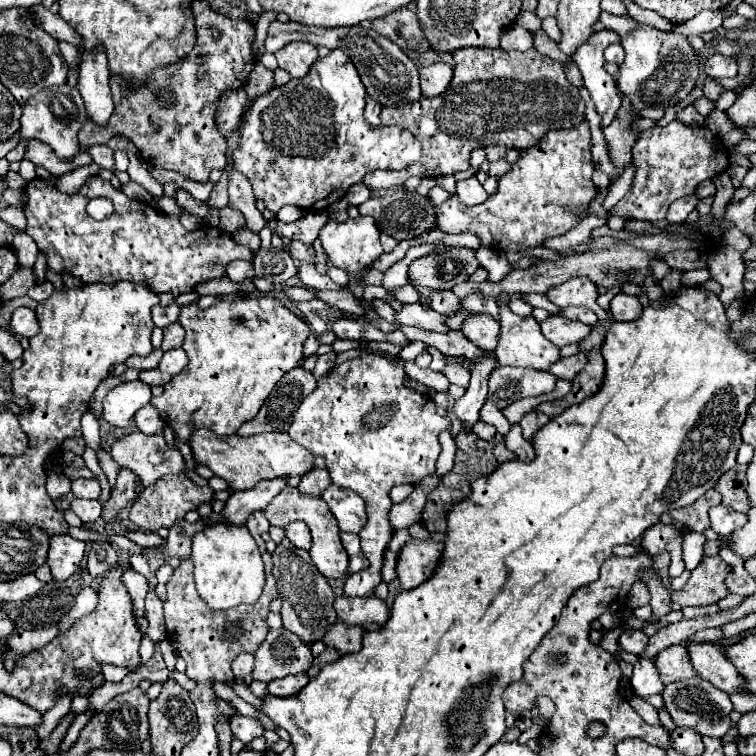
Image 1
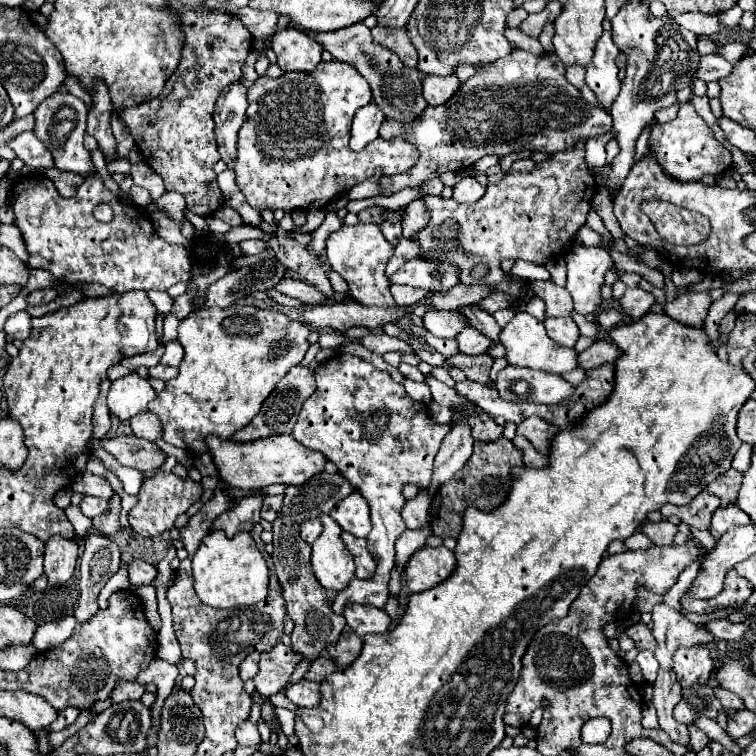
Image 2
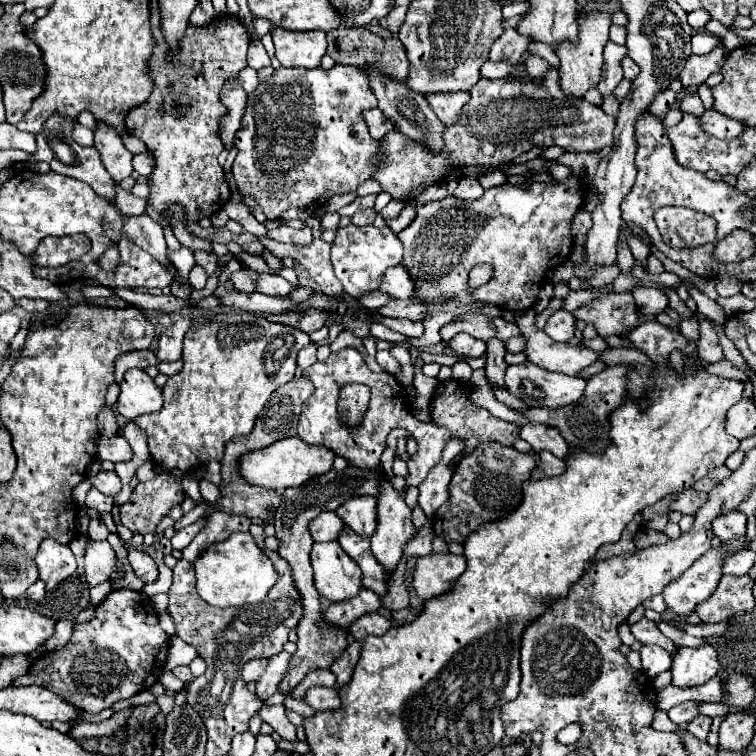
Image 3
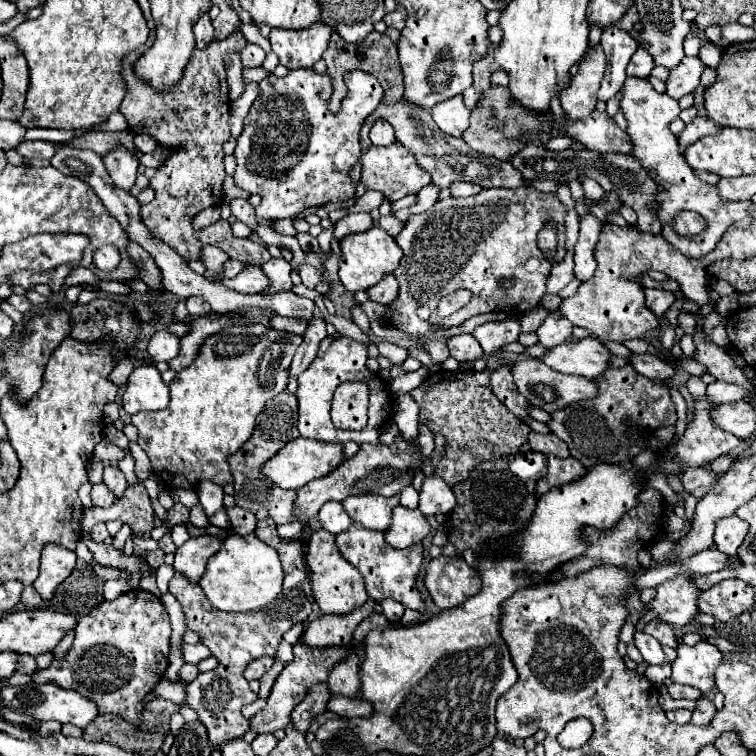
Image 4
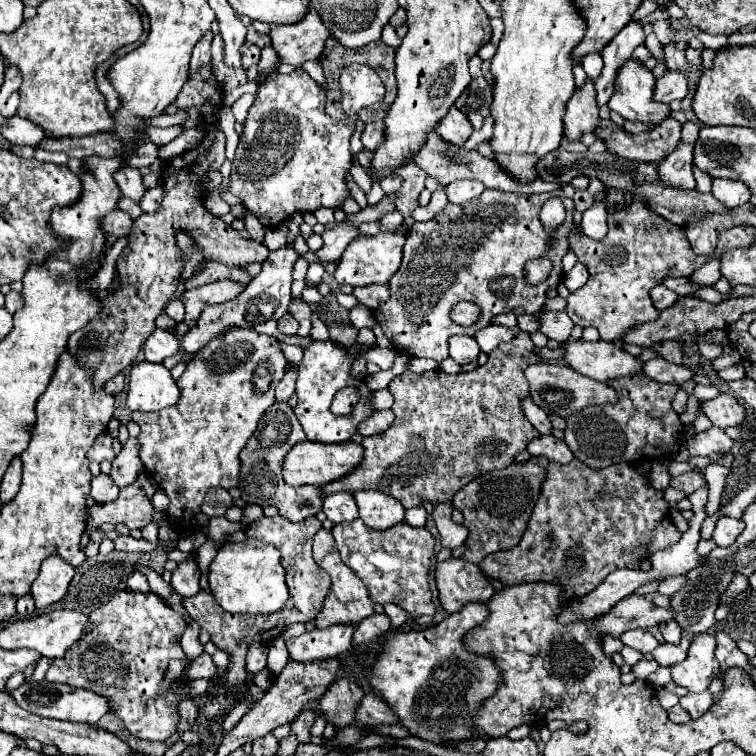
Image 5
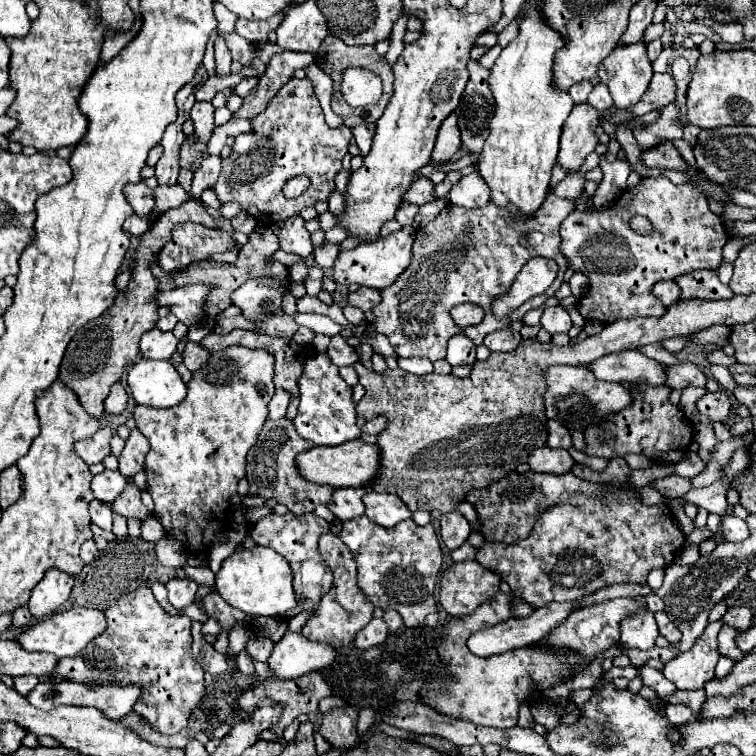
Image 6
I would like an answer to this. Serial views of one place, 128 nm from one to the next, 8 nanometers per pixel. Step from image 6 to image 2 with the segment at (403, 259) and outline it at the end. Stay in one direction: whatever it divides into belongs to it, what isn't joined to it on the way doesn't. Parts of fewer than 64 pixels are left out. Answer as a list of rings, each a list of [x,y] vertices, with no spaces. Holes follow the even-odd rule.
[[[378,224],[342,226],[326,240],[326,256],[334,272],[338,272],[350,286],[350,296],[364,306],[394,306],[386,264],[394,256],[394,246],[384,238]]]

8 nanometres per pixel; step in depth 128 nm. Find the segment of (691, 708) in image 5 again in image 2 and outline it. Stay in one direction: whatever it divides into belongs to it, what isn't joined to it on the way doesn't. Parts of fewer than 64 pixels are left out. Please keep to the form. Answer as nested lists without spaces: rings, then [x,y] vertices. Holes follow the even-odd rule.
[[[694,724],[688,726],[688,730],[690,730],[690,746],[692,746],[692,750],[694,750],[694,752],[700,752],[700,750],[708,744],[706,732],[702,732],[702,730],[696,728]]]

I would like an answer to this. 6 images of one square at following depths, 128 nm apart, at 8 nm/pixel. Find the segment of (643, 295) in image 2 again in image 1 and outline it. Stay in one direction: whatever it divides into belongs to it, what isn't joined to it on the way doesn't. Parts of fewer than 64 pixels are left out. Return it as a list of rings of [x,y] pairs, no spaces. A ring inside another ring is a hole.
[[[616,294],[610,302],[610,312],[616,320],[636,320],[642,314],[642,304],[638,302],[638,296],[630,296],[630,294]]]

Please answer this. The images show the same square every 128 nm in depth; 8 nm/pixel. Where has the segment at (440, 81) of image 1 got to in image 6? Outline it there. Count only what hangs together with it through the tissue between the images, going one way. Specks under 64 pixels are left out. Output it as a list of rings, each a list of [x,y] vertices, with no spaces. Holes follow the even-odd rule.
[[[452,114],[440,126],[436,146],[432,152],[432,162],[448,162],[458,150],[460,150],[460,130],[458,118]]]

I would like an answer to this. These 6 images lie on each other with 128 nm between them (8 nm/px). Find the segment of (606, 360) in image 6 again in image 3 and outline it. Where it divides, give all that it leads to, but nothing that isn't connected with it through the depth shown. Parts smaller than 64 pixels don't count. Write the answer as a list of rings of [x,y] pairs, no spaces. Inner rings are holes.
[[[526,310],[516,316],[516,324],[520,326],[522,336],[526,338],[524,352],[530,362],[534,362],[540,368],[550,370],[550,372],[576,376],[598,360],[598,352],[594,352],[582,344],[570,346],[570,344],[552,342],[544,334],[544,330],[534,328],[534,318],[536,318],[534,310]]]

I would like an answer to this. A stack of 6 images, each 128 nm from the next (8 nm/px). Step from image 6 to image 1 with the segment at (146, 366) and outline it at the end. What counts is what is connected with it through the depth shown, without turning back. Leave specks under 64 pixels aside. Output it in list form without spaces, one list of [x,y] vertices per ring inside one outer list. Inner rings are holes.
[[[132,380],[132,382],[122,382],[116,388],[112,388],[106,398],[104,398],[104,420],[110,424],[124,428],[130,424],[130,418],[144,408],[150,402],[150,386],[144,384],[142,380]]]

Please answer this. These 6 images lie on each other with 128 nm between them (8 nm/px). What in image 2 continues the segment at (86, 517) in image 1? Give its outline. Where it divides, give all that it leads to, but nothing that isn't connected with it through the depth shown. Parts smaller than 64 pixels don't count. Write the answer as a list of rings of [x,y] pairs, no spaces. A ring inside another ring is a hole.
[[[84,496],[82,502],[80,502],[80,510],[82,510],[88,518],[100,516],[106,508],[108,508],[108,502],[106,502],[106,500],[100,500],[100,498],[96,498],[96,496]]]

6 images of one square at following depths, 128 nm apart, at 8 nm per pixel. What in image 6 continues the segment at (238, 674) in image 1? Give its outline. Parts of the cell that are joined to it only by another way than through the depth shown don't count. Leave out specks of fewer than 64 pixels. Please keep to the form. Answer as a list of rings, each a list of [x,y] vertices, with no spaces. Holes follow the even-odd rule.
[[[252,634],[250,640],[248,640],[248,644],[246,644],[248,654],[254,660],[262,660],[262,662],[268,660],[272,648],[274,648],[274,642],[270,638],[264,638],[264,636],[258,636],[258,634]]]

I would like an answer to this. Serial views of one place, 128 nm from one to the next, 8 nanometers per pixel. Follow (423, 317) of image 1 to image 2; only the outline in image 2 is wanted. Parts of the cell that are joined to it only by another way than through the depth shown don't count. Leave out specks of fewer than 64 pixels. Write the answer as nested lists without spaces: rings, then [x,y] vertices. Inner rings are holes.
[[[426,312],[422,320],[428,332],[438,338],[454,338],[462,328],[468,326],[468,320],[464,320],[460,312]]]

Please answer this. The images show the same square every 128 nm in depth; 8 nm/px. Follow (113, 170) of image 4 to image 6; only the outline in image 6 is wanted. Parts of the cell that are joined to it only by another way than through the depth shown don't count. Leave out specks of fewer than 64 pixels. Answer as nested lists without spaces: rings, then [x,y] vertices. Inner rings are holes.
[[[140,182],[126,186],[124,192],[138,216],[150,216],[150,212],[154,210],[154,190],[150,190],[144,182]]]

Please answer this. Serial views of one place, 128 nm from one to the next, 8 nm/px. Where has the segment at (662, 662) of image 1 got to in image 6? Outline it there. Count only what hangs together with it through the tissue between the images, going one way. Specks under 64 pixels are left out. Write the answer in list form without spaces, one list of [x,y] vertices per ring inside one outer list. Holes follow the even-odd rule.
[[[722,620],[710,624],[706,632],[700,636],[700,640],[696,640],[696,644],[688,652],[664,664],[662,674],[670,682],[674,682],[676,688],[698,690],[704,688],[704,684],[714,678],[714,666],[720,658],[718,640],[716,640],[720,626]]]

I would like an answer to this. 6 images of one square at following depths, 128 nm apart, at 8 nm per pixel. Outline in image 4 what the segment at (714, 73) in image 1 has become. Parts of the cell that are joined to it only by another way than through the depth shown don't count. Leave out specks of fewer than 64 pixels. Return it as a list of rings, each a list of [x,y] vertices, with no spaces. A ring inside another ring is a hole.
[[[698,56],[684,58],[676,68],[670,70],[670,76],[666,80],[666,94],[674,100],[692,94],[700,84],[700,74],[704,70],[704,64]]]

